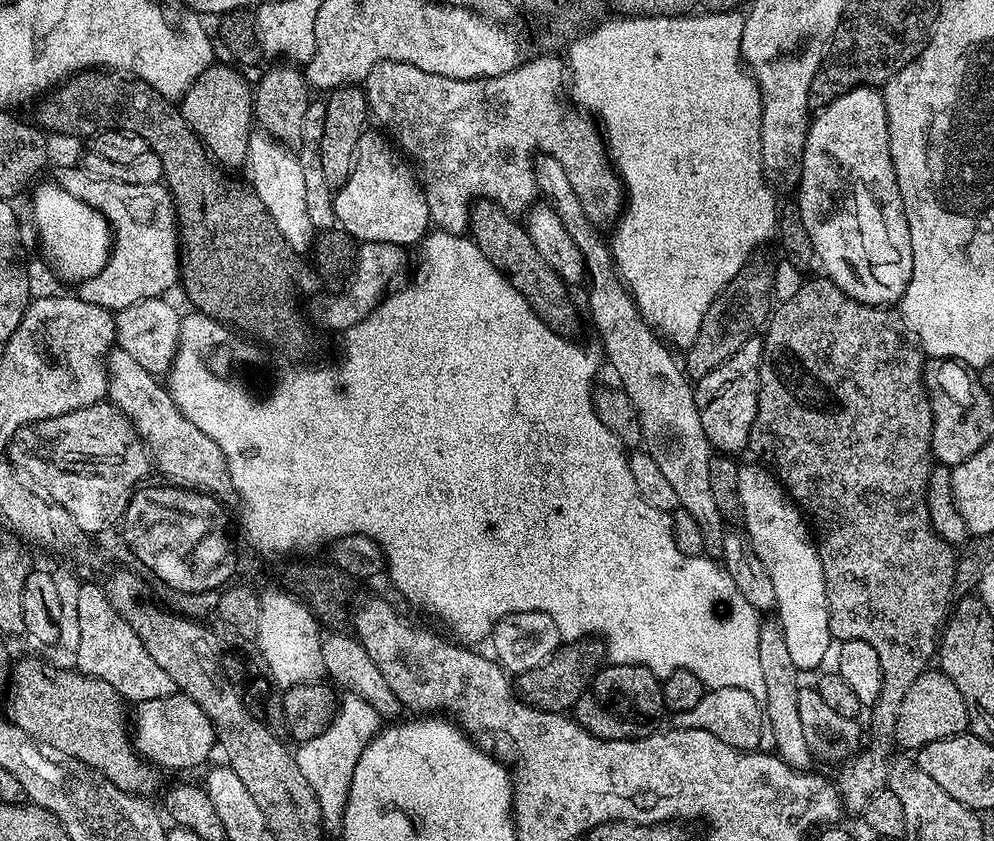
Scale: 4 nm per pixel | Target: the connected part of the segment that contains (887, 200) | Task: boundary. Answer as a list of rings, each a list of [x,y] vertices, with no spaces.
[[[875,87],[855,88],[846,94],[837,96],[830,103],[823,105],[820,112],[811,117],[808,133],[804,142],[804,153],[800,159],[798,177],[800,176],[800,200],[798,199],[798,211],[802,222],[806,226],[806,234],[810,234],[812,249],[816,252],[818,264],[824,267],[823,275],[840,287],[850,298],[854,298],[863,304],[875,304],[877,306],[895,305],[904,296],[906,286],[910,282],[912,273],[912,251],[910,250],[910,226],[906,222],[902,194],[898,190],[898,182],[894,174],[894,162],[890,158],[890,146],[888,145],[888,119],[884,109],[884,97]]]

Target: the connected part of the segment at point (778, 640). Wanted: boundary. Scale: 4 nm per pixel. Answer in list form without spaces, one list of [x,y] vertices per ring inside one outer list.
[[[768,618],[760,625],[758,634],[758,663],[762,665],[762,682],[764,683],[764,695],[766,702],[762,706],[766,722],[774,730],[775,755],[785,760],[789,766],[797,770],[809,767],[812,760],[810,741],[802,730],[802,718],[798,714],[798,694],[802,687],[801,681],[796,681],[798,669],[789,655],[789,647],[786,646],[786,638],[783,637],[783,629],[776,618]]]

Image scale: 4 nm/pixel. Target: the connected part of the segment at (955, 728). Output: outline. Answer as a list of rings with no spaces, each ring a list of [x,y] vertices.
[[[926,670],[921,676],[914,678],[910,690],[906,690],[906,698],[902,698],[902,706],[898,706],[895,743],[899,747],[901,744],[904,748],[919,750],[930,742],[938,742],[967,732],[966,702],[962,702],[962,694],[958,694],[958,686],[950,682],[946,673]]]

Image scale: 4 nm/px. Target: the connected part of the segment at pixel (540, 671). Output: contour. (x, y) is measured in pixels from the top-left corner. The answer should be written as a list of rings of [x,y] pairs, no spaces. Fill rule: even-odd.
[[[596,638],[561,643],[544,664],[515,677],[515,691],[524,703],[531,704],[534,708],[540,708],[544,712],[567,713],[575,707],[578,698],[587,690],[588,683],[596,675],[605,656],[606,649]]]

